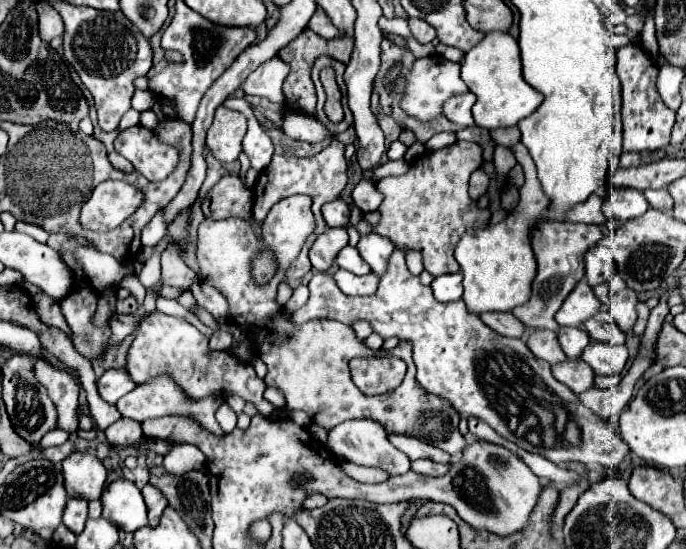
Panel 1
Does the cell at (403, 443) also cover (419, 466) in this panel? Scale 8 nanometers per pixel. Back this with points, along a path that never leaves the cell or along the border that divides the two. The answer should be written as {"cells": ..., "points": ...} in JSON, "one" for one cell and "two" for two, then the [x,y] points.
{"cells":"two","points":[[411,462],[413,460],[418,459],[429,459],[433,460],[433,462],[451,465]]}

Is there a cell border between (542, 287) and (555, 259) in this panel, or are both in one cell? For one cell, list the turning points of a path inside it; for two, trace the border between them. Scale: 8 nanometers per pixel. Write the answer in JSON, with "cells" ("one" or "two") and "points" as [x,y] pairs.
{"cells":"one","points":[[557,274]]}

